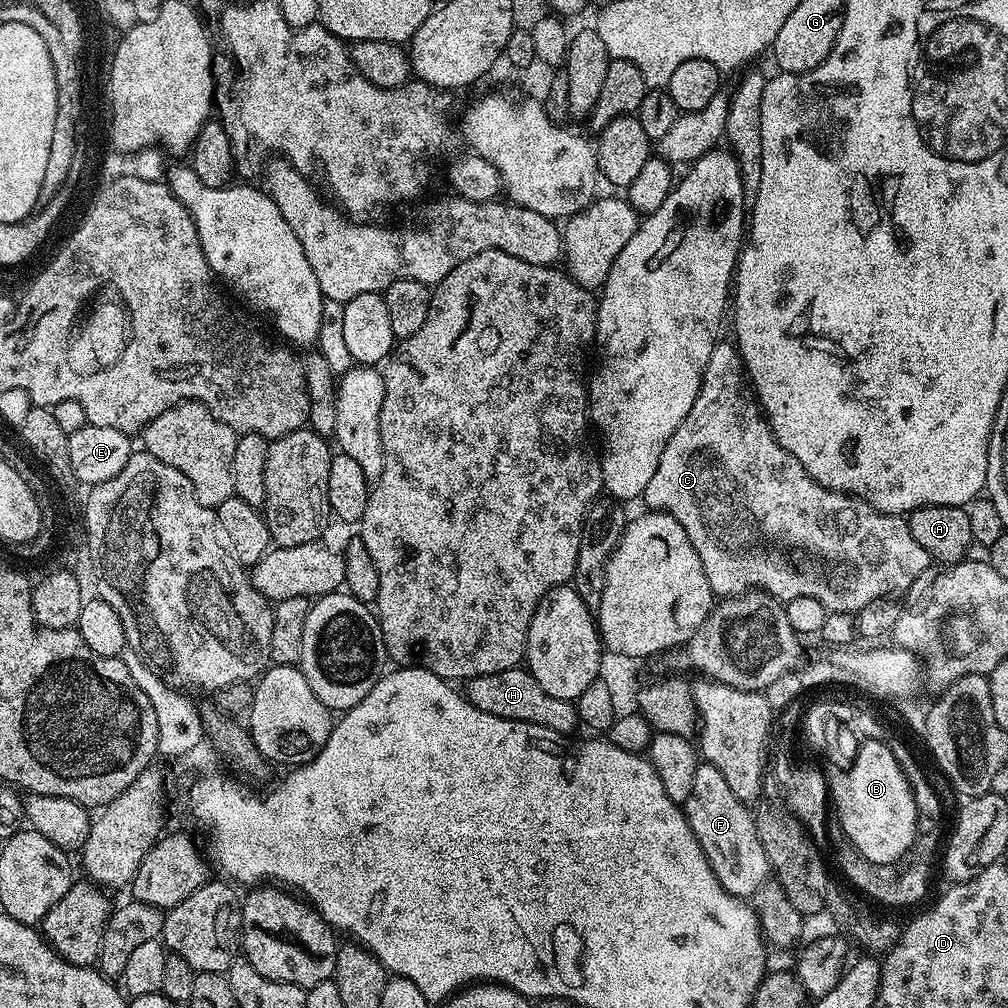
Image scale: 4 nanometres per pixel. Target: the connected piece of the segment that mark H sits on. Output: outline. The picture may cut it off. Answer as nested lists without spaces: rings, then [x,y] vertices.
[[[517,666],[510,670],[498,670],[498,674],[482,674],[467,681],[466,695],[478,710],[486,714],[494,714],[498,718],[530,722],[534,726],[546,726],[546,730],[572,734],[575,728],[581,727],[580,716],[576,712],[573,701],[554,698],[554,694],[546,694],[542,686],[529,674],[527,667]]]

